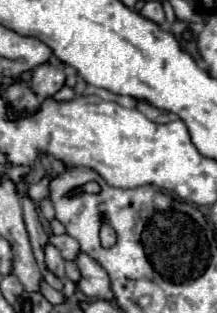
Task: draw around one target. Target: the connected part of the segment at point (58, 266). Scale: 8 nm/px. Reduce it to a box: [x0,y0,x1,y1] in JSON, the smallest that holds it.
[45,243,65,277]

